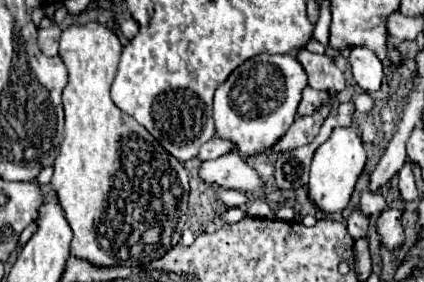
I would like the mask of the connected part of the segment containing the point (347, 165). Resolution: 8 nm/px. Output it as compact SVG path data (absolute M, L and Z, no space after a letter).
M336 127L332 135L314 153L308 181L310 199L314 199L318 209L326 213L342 211L348 205L348 199L354 191L356 179L360 177L364 165L366 165L366 151L356 127Z

